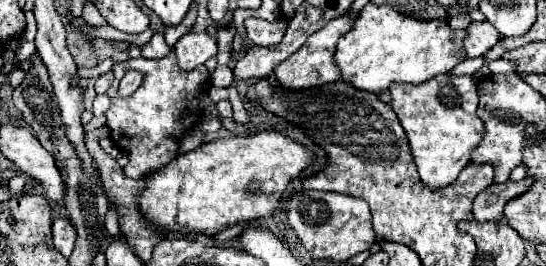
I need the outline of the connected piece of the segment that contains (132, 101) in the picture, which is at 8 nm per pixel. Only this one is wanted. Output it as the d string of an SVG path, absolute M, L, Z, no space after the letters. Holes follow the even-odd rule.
M173 54L159 58L159 60L145 60L145 58L131 58L127 62L113 66L115 80L107 92L111 98L111 108L105 112L107 128L111 132L113 142L127 150L129 164L123 168L127 178L141 178L149 170L163 166L173 158L179 150L181 136L195 126L201 116L201 94L209 80L209 70L205 66L197 66L191 72L183 72L177 66L177 58ZM127 70L139 70L145 74L145 80L137 92L123 98L117 94L119 80Z

